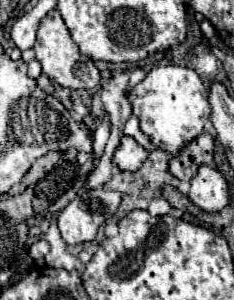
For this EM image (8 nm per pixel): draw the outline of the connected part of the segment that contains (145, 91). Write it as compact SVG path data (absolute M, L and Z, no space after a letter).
M177 64L155 66L129 92L133 112L141 120L141 130L151 138L151 142L157 148L171 154L181 150L187 142L191 142L203 132L203 126L209 120L209 112L211 112L207 98L209 98L209 88L201 82L199 74L191 68L183 68Z

